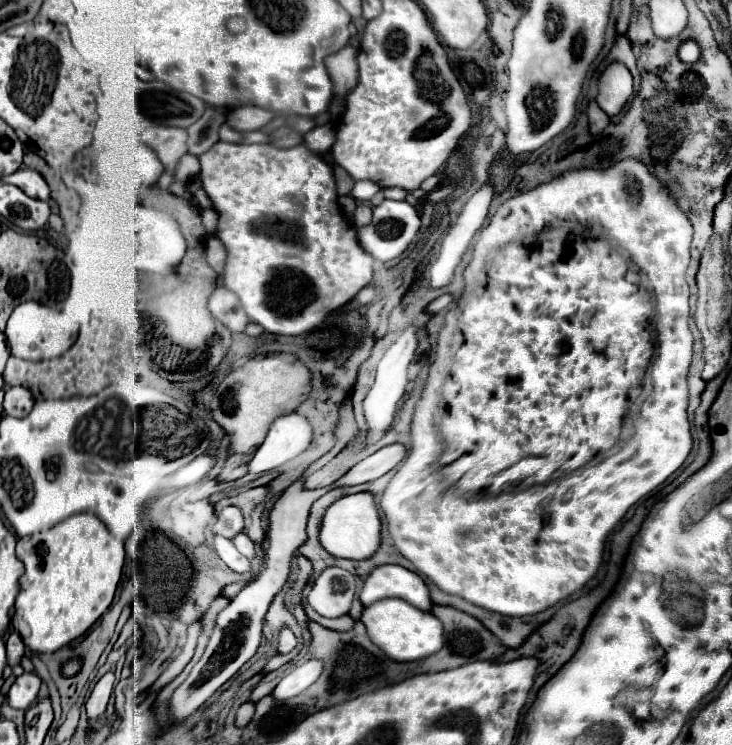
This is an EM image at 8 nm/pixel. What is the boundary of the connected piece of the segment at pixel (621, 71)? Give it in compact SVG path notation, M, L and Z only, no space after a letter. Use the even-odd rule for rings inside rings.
M611 62L599 76L599 94L597 104L609 116L617 116L623 104L633 94L633 78L631 72L621 62Z

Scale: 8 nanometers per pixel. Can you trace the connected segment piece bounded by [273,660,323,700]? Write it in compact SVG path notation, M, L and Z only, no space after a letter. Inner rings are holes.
M307 660L305 664L297 666L295 670L291 670L289 674L281 678L281 682L273 690L273 696L277 700L287 700L287 698L301 694L321 676L321 670L323 670L321 660Z

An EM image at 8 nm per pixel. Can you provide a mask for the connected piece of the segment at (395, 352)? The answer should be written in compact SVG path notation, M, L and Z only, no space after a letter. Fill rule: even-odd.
M407 328L399 338L397 342L385 352L383 360L379 362L377 366L377 376L375 376L375 384L371 386L369 394L365 396L363 400L363 414L365 414L365 422L367 422L367 434L365 434L365 444L375 444L383 434L385 430L389 430L391 422L393 422L393 416L395 416L395 410L397 410L397 404L401 402L403 394L405 394L405 386L407 386L407 366L409 362L413 360L415 356L415 348L417 348L417 328Z

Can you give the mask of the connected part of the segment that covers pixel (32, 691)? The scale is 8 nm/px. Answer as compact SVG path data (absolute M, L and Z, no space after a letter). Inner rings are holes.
M25 672L23 676L19 676L13 682L13 686L9 690L9 698L7 698L9 706L11 708L17 708L17 710L27 710L35 702L37 692L39 692L39 686L41 686L39 676L33 674L33 672L31 674Z

